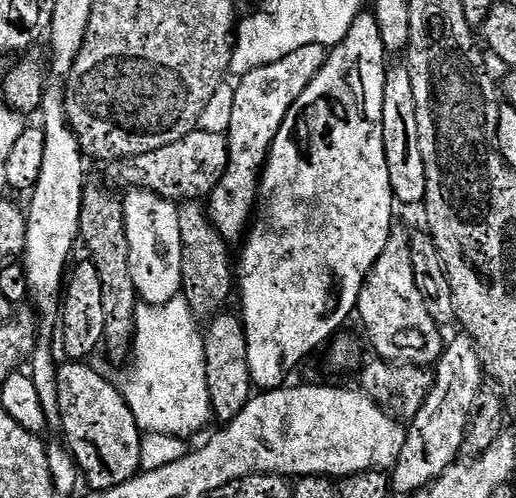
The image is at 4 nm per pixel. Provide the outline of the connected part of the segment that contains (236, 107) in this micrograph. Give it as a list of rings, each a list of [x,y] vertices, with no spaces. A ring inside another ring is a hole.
[[[327,45],[300,46],[300,50],[292,50],[292,54],[280,58],[280,62],[260,66],[237,81],[228,133],[230,161],[224,178],[220,178],[216,190],[208,197],[210,219],[227,242],[241,241],[247,235],[260,200],[260,181],[276,134],[290,113],[291,106],[298,101],[300,94],[304,94],[316,73],[326,65],[327,55]]]

